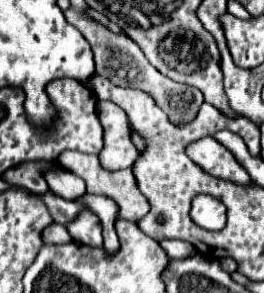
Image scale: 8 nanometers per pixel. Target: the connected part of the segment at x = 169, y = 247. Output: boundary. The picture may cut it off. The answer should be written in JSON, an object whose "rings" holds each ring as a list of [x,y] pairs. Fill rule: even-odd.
{"rings":[[[179,239],[161,241],[161,247],[167,251],[167,255],[171,255],[171,259],[187,259],[187,257],[195,255],[195,247],[191,247],[191,243],[187,243],[187,241],[179,241]]]}

